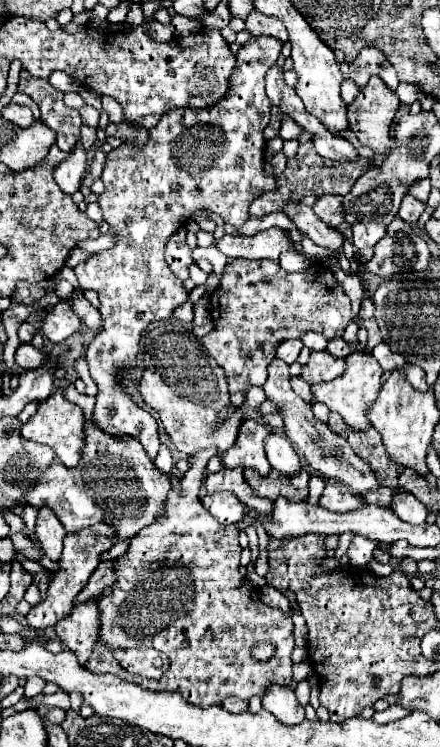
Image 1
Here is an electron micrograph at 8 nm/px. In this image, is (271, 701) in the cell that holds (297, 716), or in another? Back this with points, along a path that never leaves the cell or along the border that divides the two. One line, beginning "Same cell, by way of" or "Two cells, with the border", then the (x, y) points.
Same cell, by way of (284, 707)

